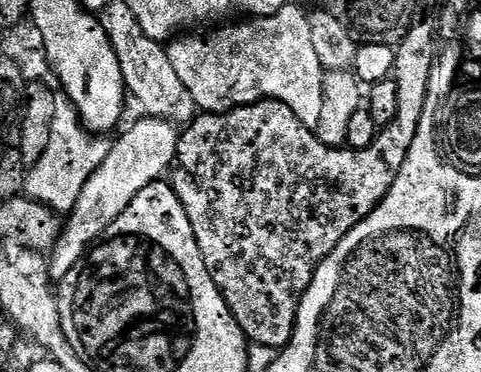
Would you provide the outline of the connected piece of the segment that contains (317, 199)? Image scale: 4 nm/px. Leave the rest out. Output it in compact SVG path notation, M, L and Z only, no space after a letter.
M419 19L398 43L392 78L400 90L400 106L396 118L379 131L372 146L367 148L328 147L320 142L315 129L304 126L296 113L279 100L261 100L230 112L198 114L181 129L177 161L172 168L174 193L188 214L188 222L192 222L212 282L221 288L226 304L250 344L281 350L290 343L298 305L316 270L339 242L380 206L388 190L392 190L408 158L408 150L416 142L420 118L424 118L424 104L436 63L434 51L438 46L440 40L433 19Z

